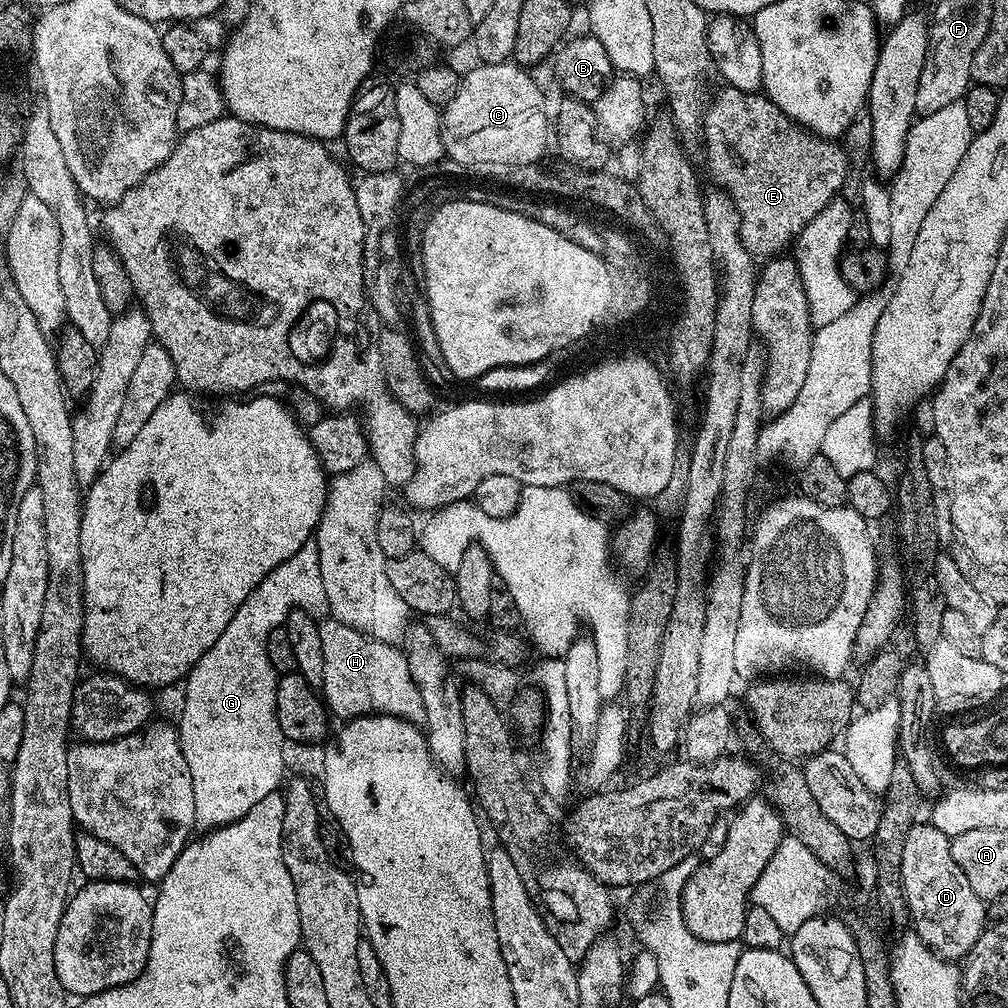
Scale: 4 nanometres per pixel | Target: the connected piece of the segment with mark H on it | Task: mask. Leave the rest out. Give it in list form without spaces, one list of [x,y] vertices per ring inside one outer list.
[[[331,618],[320,624],[322,638],[322,699],[333,717],[341,716],[347,722],[357,716],[401,716],[417,726],[424,723],[424,706],[422,694],[412,681],[408,657],[395,644],[375,640],[372,636],[362,634],[350,626]]]

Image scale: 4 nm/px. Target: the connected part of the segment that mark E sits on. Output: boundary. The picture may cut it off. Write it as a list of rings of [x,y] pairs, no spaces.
[[[727,86],[721,89],[711,97],[710,115],[702,132],[708,172],[716,183],[713,185],[727,195],[740,214],[740,237],[746,250],[756,258],[775,258],[823,207],[841,195],[840,187],[848,180],[848,156],[840,142],[809,132],[760,92],[743,92]]]

